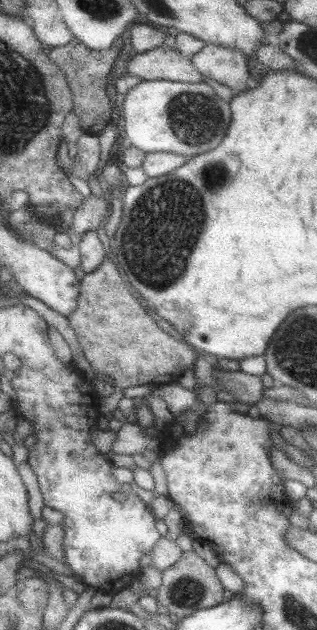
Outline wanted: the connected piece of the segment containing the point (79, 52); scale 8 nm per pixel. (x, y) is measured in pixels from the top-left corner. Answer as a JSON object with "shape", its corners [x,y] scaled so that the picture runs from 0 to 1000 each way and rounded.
{"shape":[[[372,59],[353,76],[319,81],[284,79],[265,73],[249,63],[233,60],[202,73],[161,75],[148,78],[148,90],[202,114],[218,141],[230,146],[230,175],[246,184],[265,211],[287,214],[312,214],[334,197],[353,194],[347,176],[353,173],[350,160],[331,148],[331,130],[341,114],[347,114],[347,102],[360,98],[360,92],[372,89],[372,79],[385,73],[382,60]]]}

